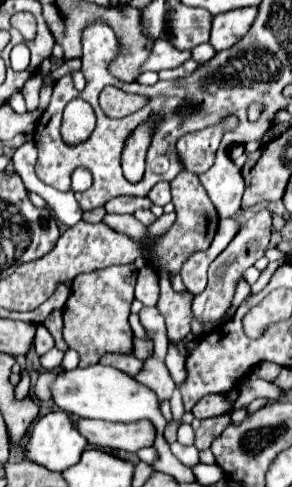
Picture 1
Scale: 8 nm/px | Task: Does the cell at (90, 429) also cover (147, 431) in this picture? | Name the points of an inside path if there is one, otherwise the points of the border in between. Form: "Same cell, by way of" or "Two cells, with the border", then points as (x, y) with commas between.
Same cell, by way of (119, 440)

